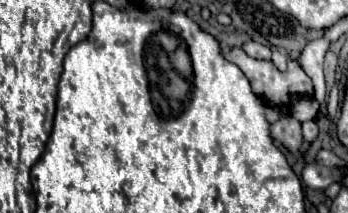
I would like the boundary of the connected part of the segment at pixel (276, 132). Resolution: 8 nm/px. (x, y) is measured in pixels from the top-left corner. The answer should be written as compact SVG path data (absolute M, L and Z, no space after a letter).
M285 116L279 122L271 124L271 136L275 140L279 140L287 150L297 152L301 142L303 142L303 134L301 134L301 122L297 122L293 116Z

